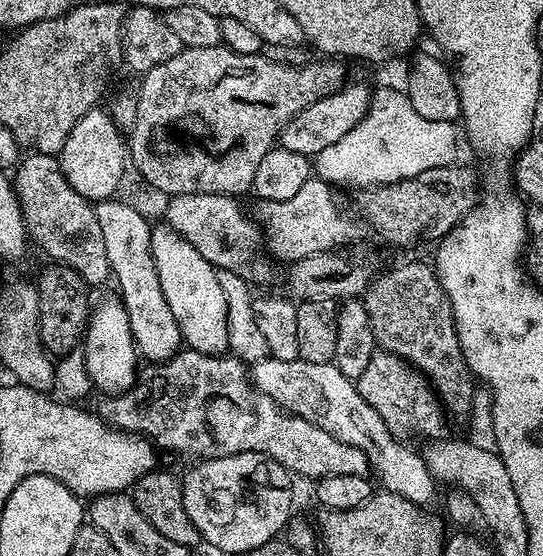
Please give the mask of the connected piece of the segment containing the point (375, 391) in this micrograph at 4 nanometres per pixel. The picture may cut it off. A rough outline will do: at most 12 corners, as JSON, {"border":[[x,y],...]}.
{"border":[[378,349],[356,381],[399,441],[447,434],[423,378]]}

